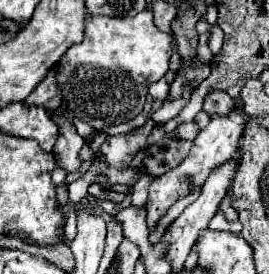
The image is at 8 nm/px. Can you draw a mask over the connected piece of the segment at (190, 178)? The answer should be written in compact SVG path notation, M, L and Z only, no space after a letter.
M237 103L237 109L229 117L213 117L211 123L203 131L199 131L199 135L195 137L189 155L175 169L153 179L153 183L149 187L149 199L147 199L147 205L145 205L149 231L153 231L157 227L157 223L161 221L161 217L169 211L169 207L173 203L177 203L179 199L197 191L197 187L201 187L207 181L207 177L211 175L213 169L227 163L237 153L237 143L239 143L239 137L241 137L241 131L243 131L243 123L245 123L245 119L243 119L241 103Z

